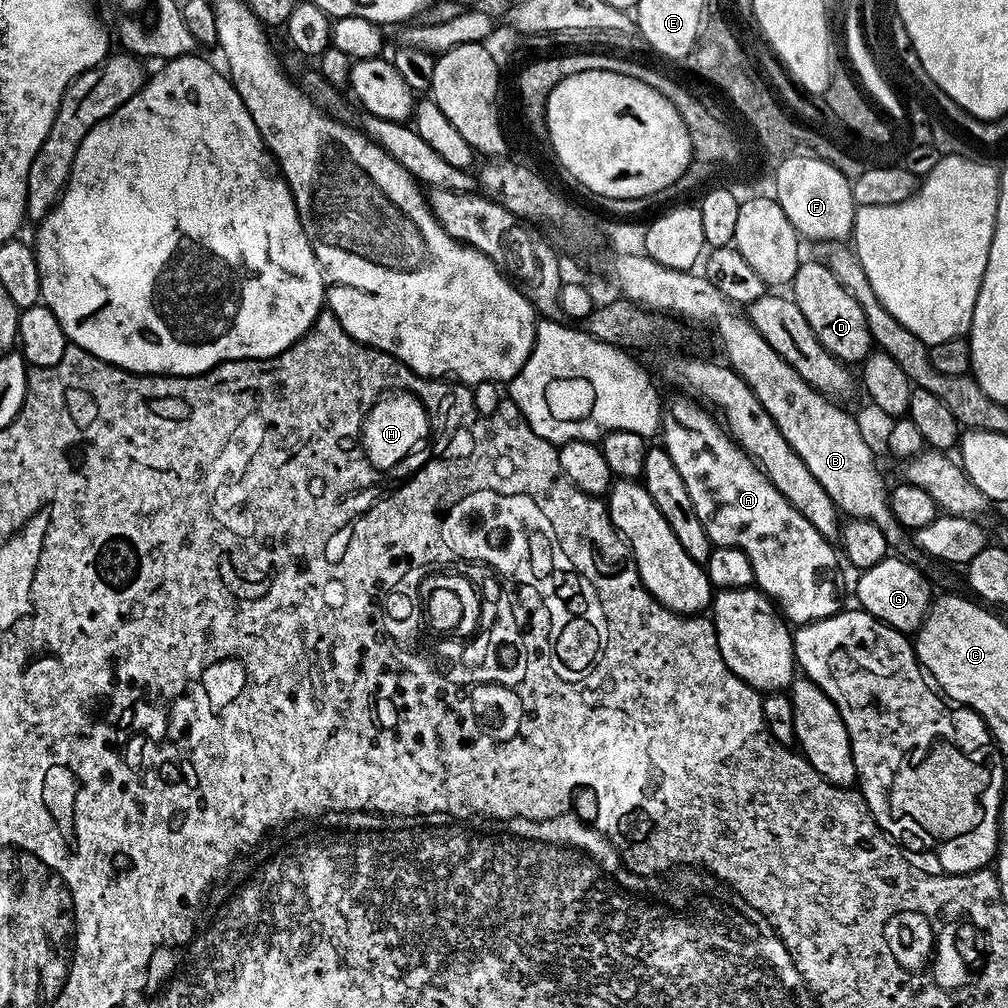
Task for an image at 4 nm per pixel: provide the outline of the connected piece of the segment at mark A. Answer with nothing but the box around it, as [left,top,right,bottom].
[662,399,841,626]

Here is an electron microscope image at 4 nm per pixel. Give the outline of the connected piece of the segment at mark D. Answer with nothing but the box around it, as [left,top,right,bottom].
[790,259,874,365]

